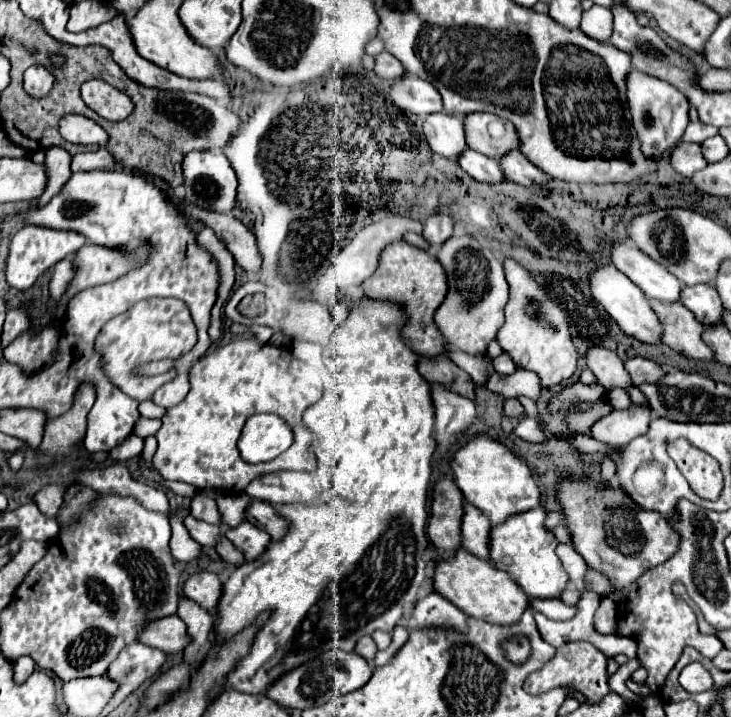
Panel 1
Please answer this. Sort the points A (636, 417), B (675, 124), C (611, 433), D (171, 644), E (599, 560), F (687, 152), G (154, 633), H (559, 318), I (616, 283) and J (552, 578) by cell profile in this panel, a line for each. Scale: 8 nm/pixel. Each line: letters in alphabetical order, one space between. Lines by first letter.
A C
B
D G
E
F
H
I
J

